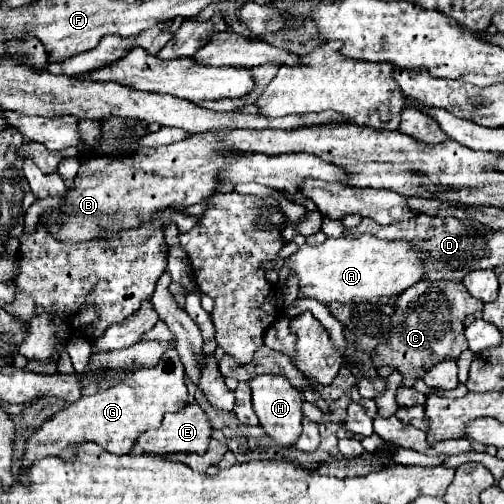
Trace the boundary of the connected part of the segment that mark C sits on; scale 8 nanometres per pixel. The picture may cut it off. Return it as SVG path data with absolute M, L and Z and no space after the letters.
M423 279L405 289L395 299L395 313L391 315L391 333L385 343L373 351L375 367L393 367L403 375L403 387L413 387L433 365L445 359L459 359L467 349L463 333L463 319L483 309L483 303L469 295L461 281L429 281Z

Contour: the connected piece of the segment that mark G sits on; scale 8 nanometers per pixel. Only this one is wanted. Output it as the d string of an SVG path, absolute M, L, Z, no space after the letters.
M171 347L159 359L157 367L145 367L125 377L97 395L81 397L63 411L47 419L29 439L21 457L21 471L29 469L37 459L43 457L61 457L69 461L75 445L97 443L105 451L115 455L127 455L133 451L137 437L143 431L157 429L165 413L175 413L187 405L187 387L185 387L185 369L177 351Z

